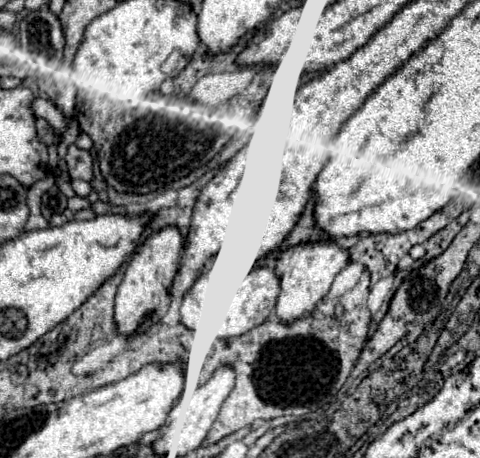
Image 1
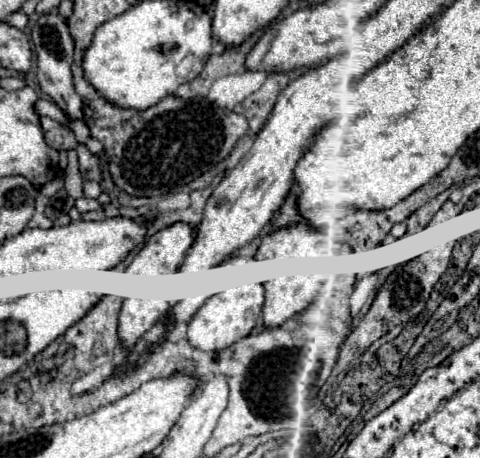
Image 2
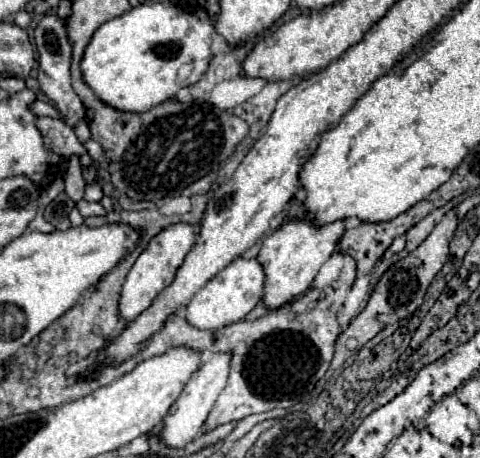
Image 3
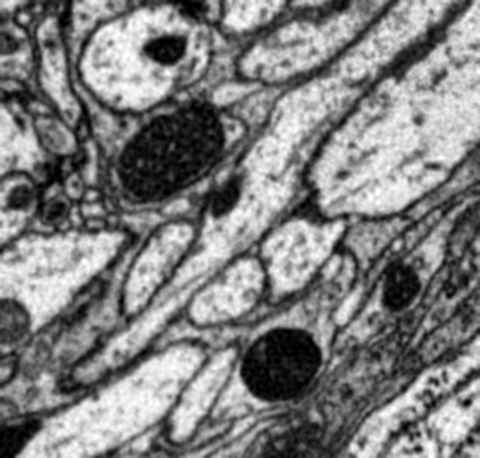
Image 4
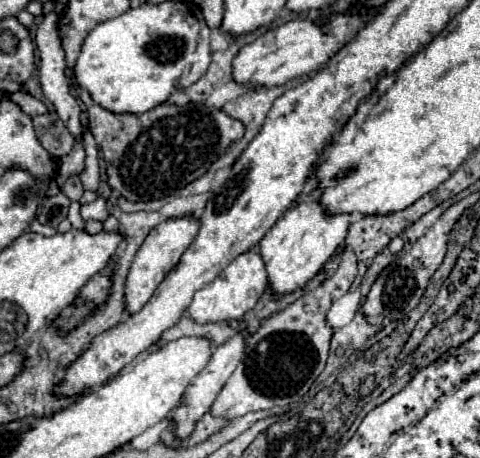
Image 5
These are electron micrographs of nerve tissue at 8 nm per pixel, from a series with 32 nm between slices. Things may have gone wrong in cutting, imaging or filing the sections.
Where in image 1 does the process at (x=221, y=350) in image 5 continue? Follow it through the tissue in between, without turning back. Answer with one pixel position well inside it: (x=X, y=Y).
(x=190, y=424)

